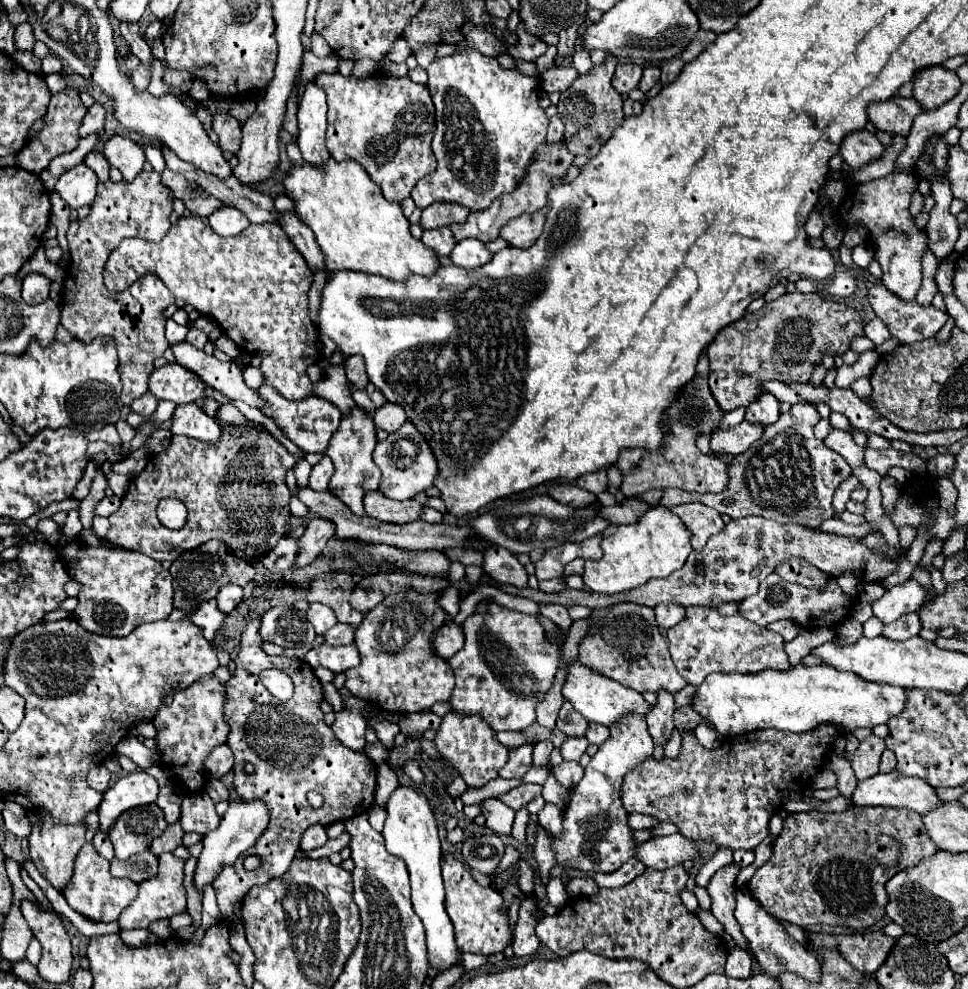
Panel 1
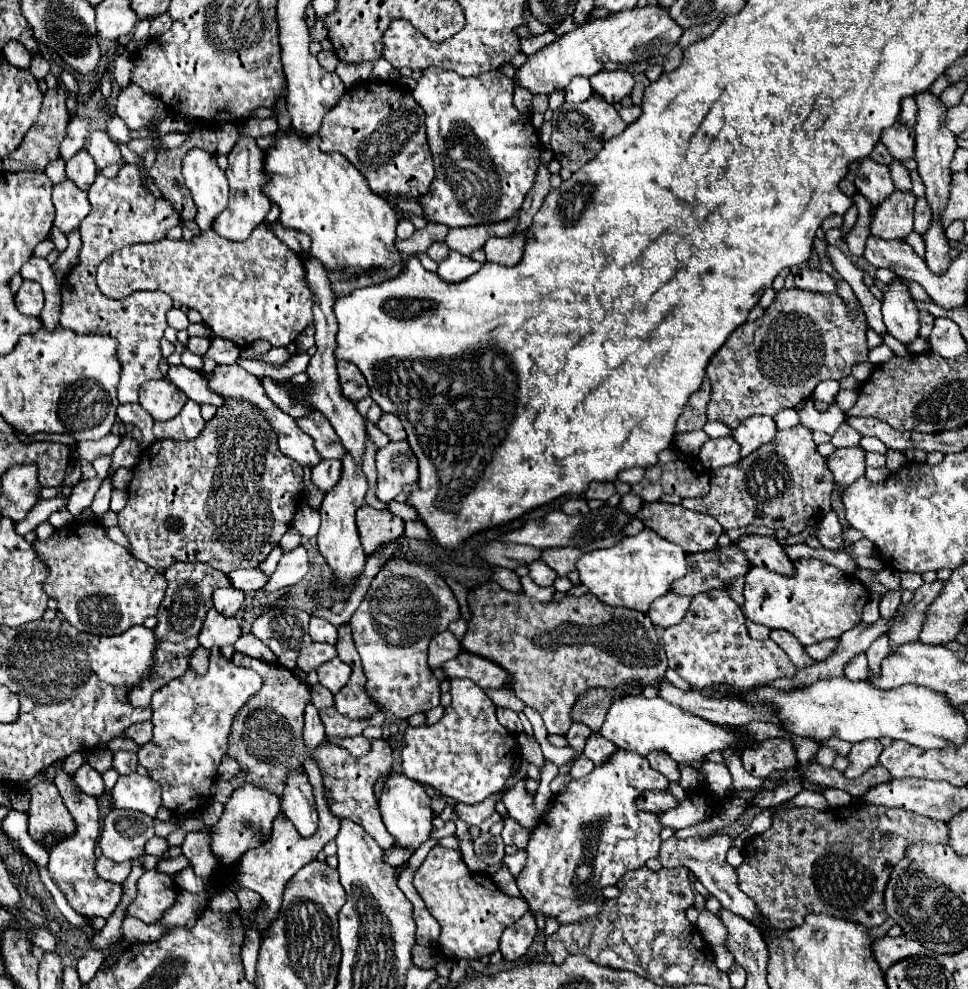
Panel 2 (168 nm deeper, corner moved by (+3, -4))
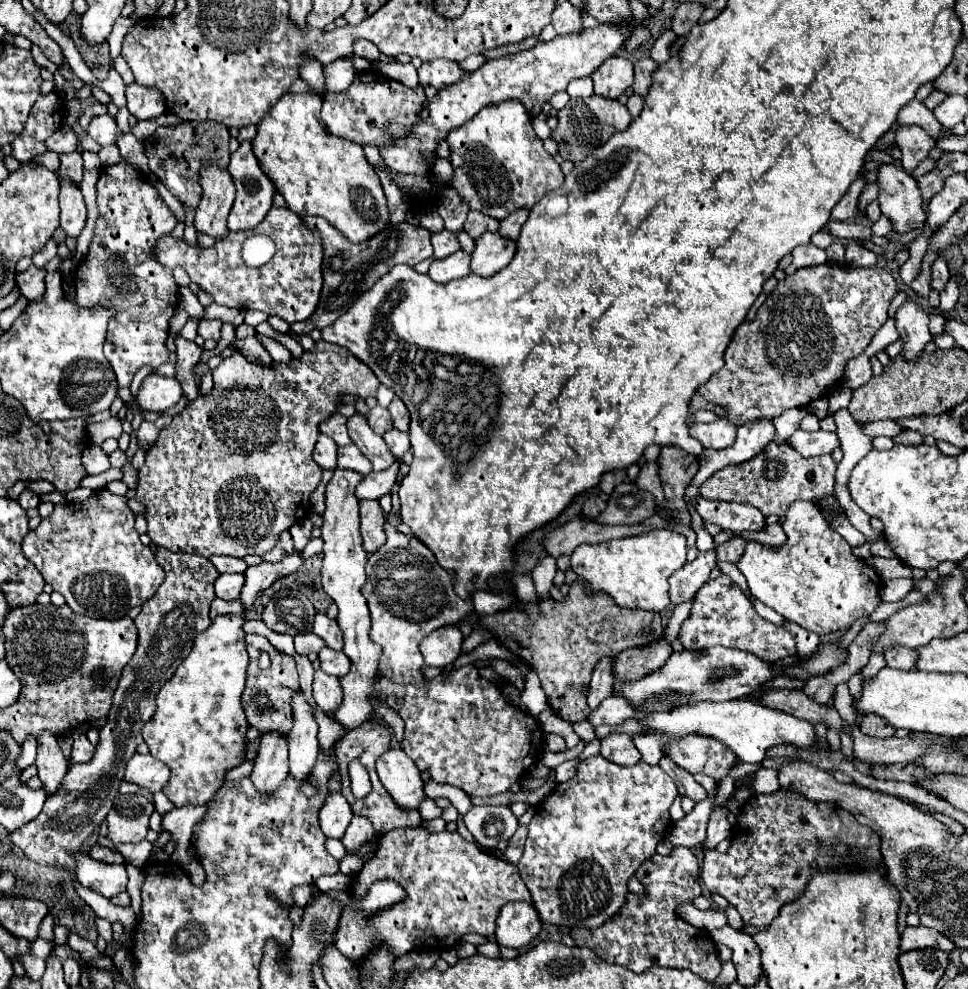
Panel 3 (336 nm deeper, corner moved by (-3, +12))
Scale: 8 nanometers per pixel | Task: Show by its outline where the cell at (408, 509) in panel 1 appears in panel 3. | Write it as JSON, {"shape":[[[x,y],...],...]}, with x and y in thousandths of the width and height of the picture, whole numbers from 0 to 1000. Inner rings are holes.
{"shape":[[[372,506],[372,540],[380,560],[386,560],[399,548],[397,528],[390,506]]]}

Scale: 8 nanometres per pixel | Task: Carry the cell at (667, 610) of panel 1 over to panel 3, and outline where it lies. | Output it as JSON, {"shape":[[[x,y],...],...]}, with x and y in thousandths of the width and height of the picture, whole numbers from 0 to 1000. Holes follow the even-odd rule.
{"shape":[[[723,558],[723,562],[715,568],[709,568],[696,582],[692,582],[692,609],[696,613],[705,609],[713,609],[717,601],[731,588],[736,574],[740,572],[738,558]]]}

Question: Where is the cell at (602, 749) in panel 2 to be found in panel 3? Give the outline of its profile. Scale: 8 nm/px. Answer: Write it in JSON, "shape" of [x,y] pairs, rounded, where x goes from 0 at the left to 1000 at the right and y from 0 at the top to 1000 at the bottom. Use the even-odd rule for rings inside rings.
{"shape":[[[634,740],[634,742],[626,744],[626,746],[622,746],[620,750],[622,750],[620,762],[622,762],[626,768],[634,770],[634,772],[653,775],[653,772],[657,772],[657,770],[661,768],[661,760],[657,758],[653,746],[647,744],[647,742],[643,742],[643,740],[640,740],[640,742]]]}

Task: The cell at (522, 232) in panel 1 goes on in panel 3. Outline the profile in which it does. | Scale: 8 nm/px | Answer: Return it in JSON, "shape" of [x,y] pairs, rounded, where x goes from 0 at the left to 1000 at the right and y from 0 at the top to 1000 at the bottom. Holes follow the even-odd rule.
{"shape":[[[502,235],[492,243],[486,275],[494,279],[508,279],[529,265],[531,255],[533,243],[521,243],[517,235]]]}

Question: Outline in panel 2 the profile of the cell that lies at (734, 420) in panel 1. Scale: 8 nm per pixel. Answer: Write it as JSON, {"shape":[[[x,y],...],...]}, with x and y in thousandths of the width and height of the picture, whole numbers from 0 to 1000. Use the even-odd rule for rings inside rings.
{"shape":[[[729,427],[727,431],[727,437],[733,441],[733,443],[746,443],[746,441],[754,441],[754,433],[748,433],[748,429],[742,429],[742,427]]]}

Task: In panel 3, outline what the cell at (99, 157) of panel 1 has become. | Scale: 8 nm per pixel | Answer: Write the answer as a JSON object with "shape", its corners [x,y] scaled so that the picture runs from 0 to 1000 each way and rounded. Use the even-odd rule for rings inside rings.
{"shape":[[[72,154],[72,156],[64,156],[62,158],[62,172],[60,176],[62,178],[68,178],[72,182],[76,182],[79,186],[85,184],[85,176],[87,176],[87,170],[85,170],[85,158],[83,154]]]}

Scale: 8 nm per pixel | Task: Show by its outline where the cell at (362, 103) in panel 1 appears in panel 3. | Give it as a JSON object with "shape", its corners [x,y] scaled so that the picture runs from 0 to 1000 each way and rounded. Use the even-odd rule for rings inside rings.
{"shape":[[[378,71],[366,77],[366,83],[362,89],[357,89],[357,93],[335,97],[333,123],[349,140],[357,140],[372,148],[382,146],[395,150],[395,146],[407,146],[407,142],[415,142],[415,138],[428,129],[432,121],[432,109],[436,109],[438,103],[440,97],[436,87],[421,89],[411,81],[403,81],[390,73]]]}

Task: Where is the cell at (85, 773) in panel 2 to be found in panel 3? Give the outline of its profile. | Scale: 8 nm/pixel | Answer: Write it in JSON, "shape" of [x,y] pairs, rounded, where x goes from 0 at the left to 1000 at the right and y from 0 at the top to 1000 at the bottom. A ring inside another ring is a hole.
{"shape":[[[79,738],[74,742],[76,752],[74,752],[74,770],[93,770],[95,762],[97,762],[97,752],[93,752],[93,748],[89,746],[87,740]]]}

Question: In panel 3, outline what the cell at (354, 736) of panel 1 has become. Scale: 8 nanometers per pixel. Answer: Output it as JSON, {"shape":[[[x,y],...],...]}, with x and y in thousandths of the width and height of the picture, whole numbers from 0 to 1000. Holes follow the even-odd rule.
{"shape":[[[333,677],[324,681],[324,708],[335,720],[345,720],[353,712],[353,694],[347,684],[339,684]]]}

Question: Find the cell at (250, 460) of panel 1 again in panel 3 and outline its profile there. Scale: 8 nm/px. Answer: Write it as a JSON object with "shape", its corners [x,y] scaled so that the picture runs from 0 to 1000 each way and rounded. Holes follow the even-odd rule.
{"shape":[[[329,344],[324,354],[314,356],[314,360],[310,364],[304,362],[300,368],[283,368],[281,374],[260,368],[252,360],[242,358],[238,362],[231,362],[227,366],[227,370],[219,374],[219,380],[221,380],[219,396],[215,400],[205,400],[205,404],[200,404],[186,419],[182,419],[180,425],[176,427],[176,431],[165,435],[163,445],[151,457],[151,467],[143,475],[140,506],[151,512],[153,542],[161,554],[171,554],[178,558],[207,560],[213,564],[223,562],[223,560],[244,562],[244,564],[252,564],[256,560],[271,562],[283,554],[291,536],[298,536],[302,530],[306,530],[308,526],[316,524],[316,520],[320,520],[320,499],[331,489],[331,483],[333,483],[333,473],[329,473],[329,469],[322,465],[322,455],[324,455],[324,449],[326,449],[329,437],[331,437],[329,429],[347,417],[347,406],[351,404],[351,398],[370,398],[372,402],[380,402],[380,400],[388,400],[388,392],[393,388],[390,388],[390,384],[386,384],[386,376],[382,376],[382,372],[378,372],[378,368],[374,368],[368,360],[362,360],[362,356],[357,356],[357,352],[349,352],[347,348],[339,348],[335,344]]]}

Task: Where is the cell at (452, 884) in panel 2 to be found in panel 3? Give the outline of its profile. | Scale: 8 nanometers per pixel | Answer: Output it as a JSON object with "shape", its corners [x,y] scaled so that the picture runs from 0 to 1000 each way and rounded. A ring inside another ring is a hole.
{"shape":[[[434,835],[399,841],[393,845],[388,866],[368,886],[364,906],[376,906],[380,896],[390,888],[411,890],[421,906],[417,912],[388,926],[376,926],[364,918],[353,920],[345,954],[364,973],[374,971],[390,954],[401,954],[409,967],[415,967],[428,957],[434,957],[434,950],[442,950],[442,957],[448,961],[461,961],[486,942],[508,946],[521,914],[529,910],[548,912],[548,900],[535,886],[531,874],[523,874],[494,859],[492,853],[481,851],[471,839],[448,843]]]}

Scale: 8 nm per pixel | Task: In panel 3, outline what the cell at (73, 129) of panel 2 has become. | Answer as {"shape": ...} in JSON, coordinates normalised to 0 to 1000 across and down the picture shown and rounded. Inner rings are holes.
{"shape":[[[64,125],[64,129],[60,129],[60,133],[52,138],[52,142],[48,142],[48,148],[50,152],[56,152],[60,156],[76,154],[81,148],[81,138],[72,125]]]}

